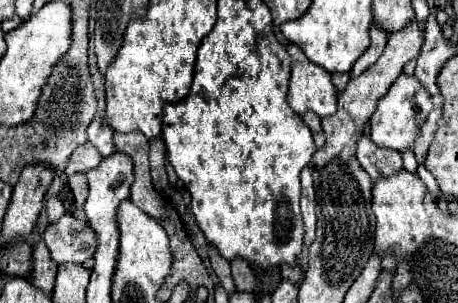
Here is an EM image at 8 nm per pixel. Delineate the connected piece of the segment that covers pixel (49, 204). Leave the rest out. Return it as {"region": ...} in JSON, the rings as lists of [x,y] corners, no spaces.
{"region":[[[57,196],[47,198],[47,202],[45,202],[45,210],[47,210],[49,222],[57,222],[57,220],[65,214],[65,208],[63,208],[63,204],[61,204],[61,200],[59,200]]]}

